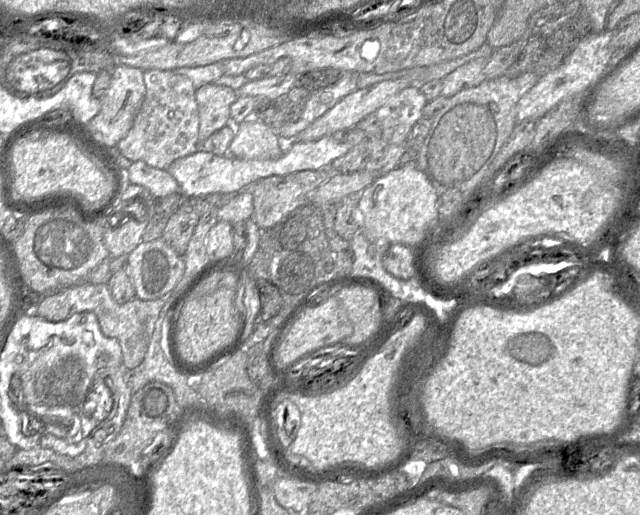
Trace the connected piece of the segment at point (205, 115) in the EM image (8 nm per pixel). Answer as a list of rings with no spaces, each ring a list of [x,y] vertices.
[[[214,83],[196,90],[200,147],[213,133],[230,124],[230,107],[237,98],[237,91]]]

